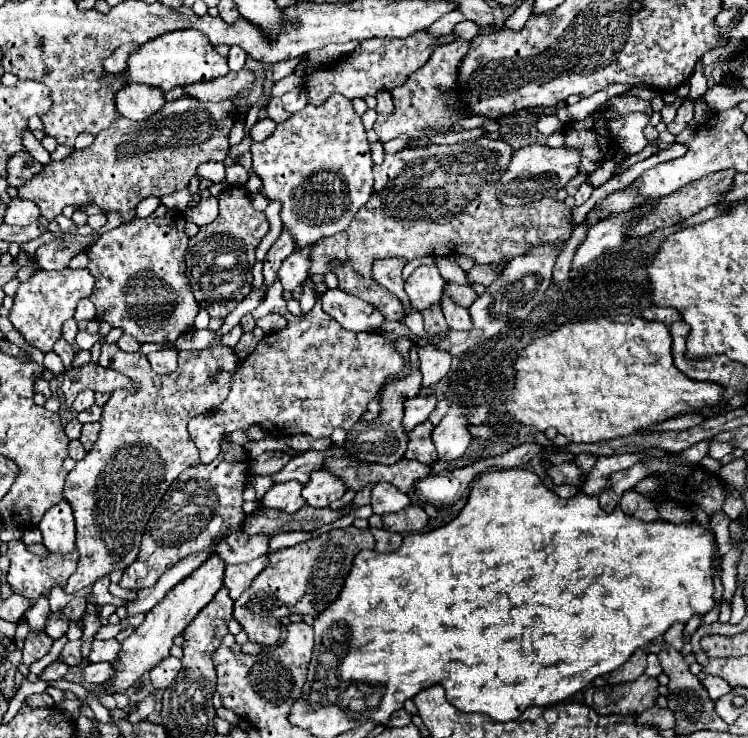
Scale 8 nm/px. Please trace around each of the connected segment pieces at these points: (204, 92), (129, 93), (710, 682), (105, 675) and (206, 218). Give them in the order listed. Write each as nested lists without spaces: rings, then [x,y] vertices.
[[[229,71],[223,77],[217,77],[213,81],[205,81],[205,83],[195,83],[195,85],[187,85],[183,89],[183,95],[187,97],[195,97],[201,101],[225,101],[235,97],[237,93],[241,93],[243,89],[249,89],[251,83],[255,81],[255,75],[251,71]]]
[[[129,83],[115,93],[117,113],[131,121],[149,119],[163,105],[165,105],[165,97],[163,97],[163,91],[159,91],[157,87]]]
[[[699,675],[699,679],[701,679],[703,687],[709,691],[709,695],[711,695],[711,699],[713,699],[713,701],[717,701],[719,697],[723,697],[723,695],[727,695],[727,693],[731,691],[731,685],[729,685],[727,681],[723,681],[721,677]]]
[[[89,663],[83,667],[83,677],[87,683],[93,683],[93,685],[101,685],[105,681],[111,679],[113,667],[109,663]]]
[[[209,197],[209,199],[201,199],[201,203],[193,209],[189,209],[185,213],[185,219],[203,227],[203,225],[209,225],[217,219],[217,199],[215,197]]]

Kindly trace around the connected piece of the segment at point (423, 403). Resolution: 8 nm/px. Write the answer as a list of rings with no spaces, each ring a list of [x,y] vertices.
[[[417,395],[413,399],[407,399],[405,403],[405,413],[403,413],[403,429],[411,431],[415,425],[427,421],[429,413],[435,409],[437,397],[435,395]]]

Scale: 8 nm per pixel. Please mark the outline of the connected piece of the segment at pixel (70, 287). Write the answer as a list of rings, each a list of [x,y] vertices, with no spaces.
[[[63,269],[63,271],[37,271],[31,279],[23,281],[15,293],[15,303],[9,311],[9,321],[25,337],[25,341],[43,353],[49,353],[55,341],[61,337],[61,327],[73,317],[79,299],[89,297],[95,279],[85,269]]]

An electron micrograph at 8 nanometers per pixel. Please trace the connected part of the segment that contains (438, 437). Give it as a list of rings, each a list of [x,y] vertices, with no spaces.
[[[455,401],[451,405],[449,413],[433,429],[431,439],[435,443],[439,461],[453,463],[455,459],[459,459],[465,453],[465,449],[467,449],[467,445],[471,441],[471,435],[469,435],[469,429],[467,429],[469,423],[463,417],[465,409],[469,409],[469,407],[459,403],[459,401]]]

